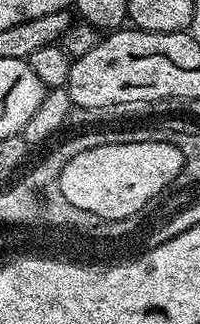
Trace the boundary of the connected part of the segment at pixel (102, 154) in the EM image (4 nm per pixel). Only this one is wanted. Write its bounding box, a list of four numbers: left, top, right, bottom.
[59,143,179,220]

